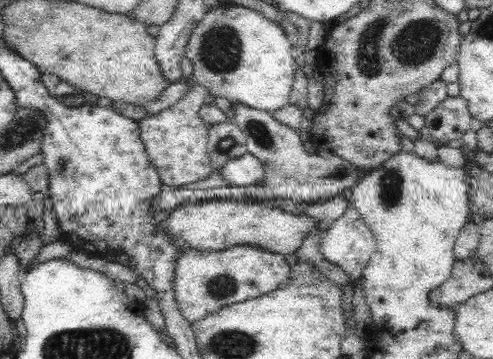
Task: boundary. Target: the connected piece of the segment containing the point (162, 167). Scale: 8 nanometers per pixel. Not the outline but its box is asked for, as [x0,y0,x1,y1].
[137,85,212,186]

